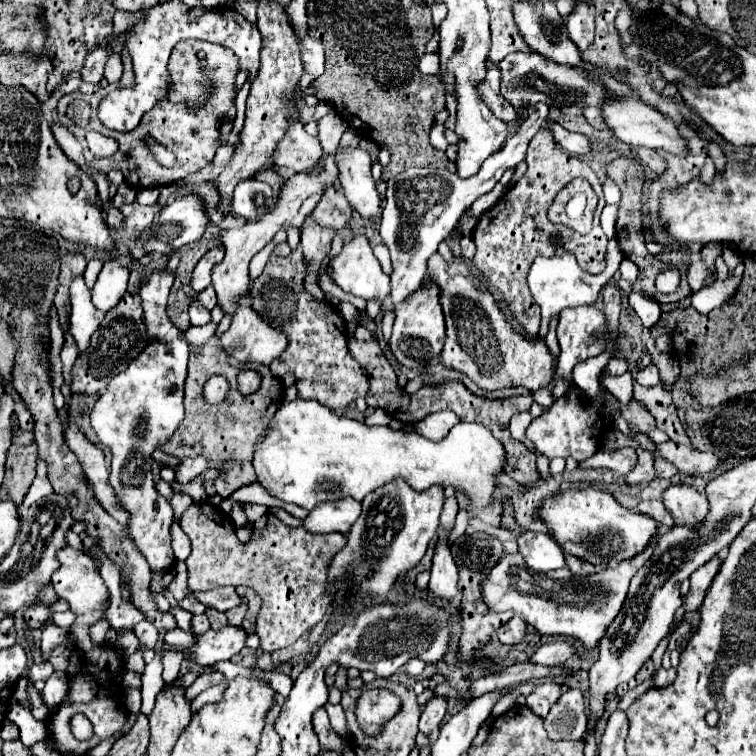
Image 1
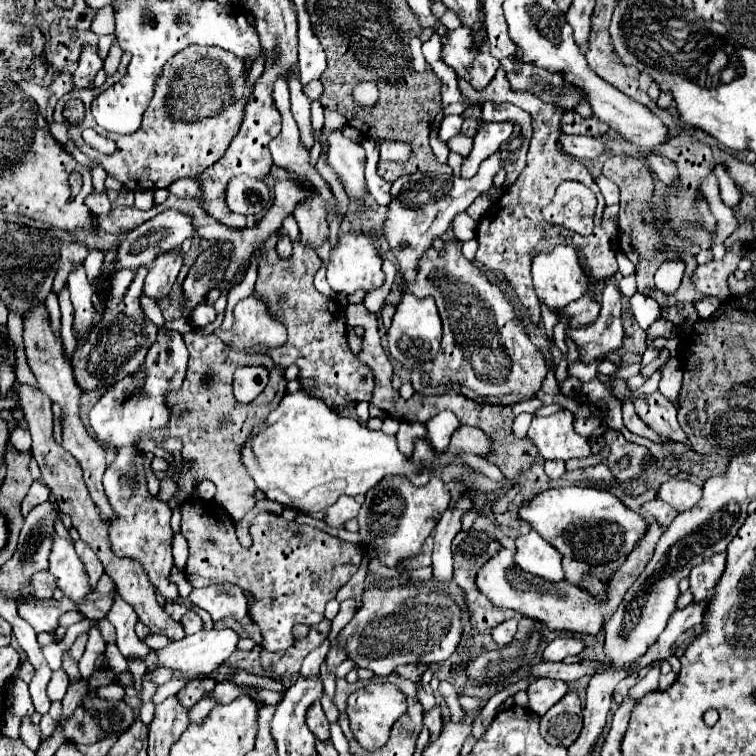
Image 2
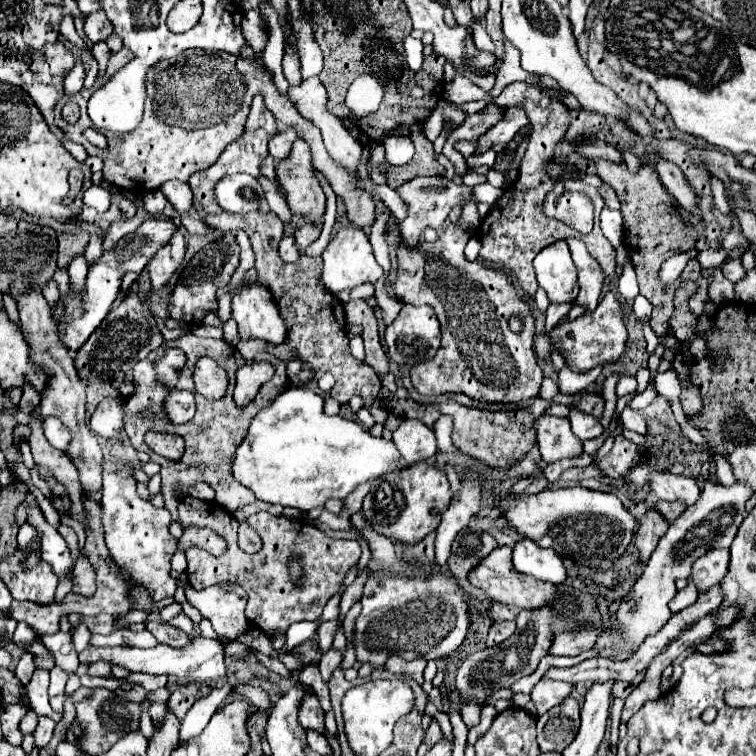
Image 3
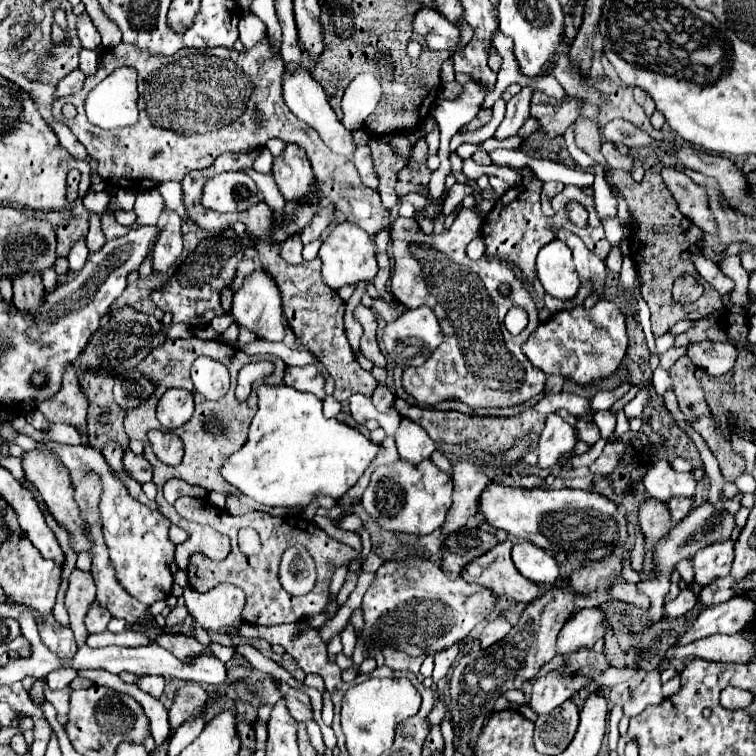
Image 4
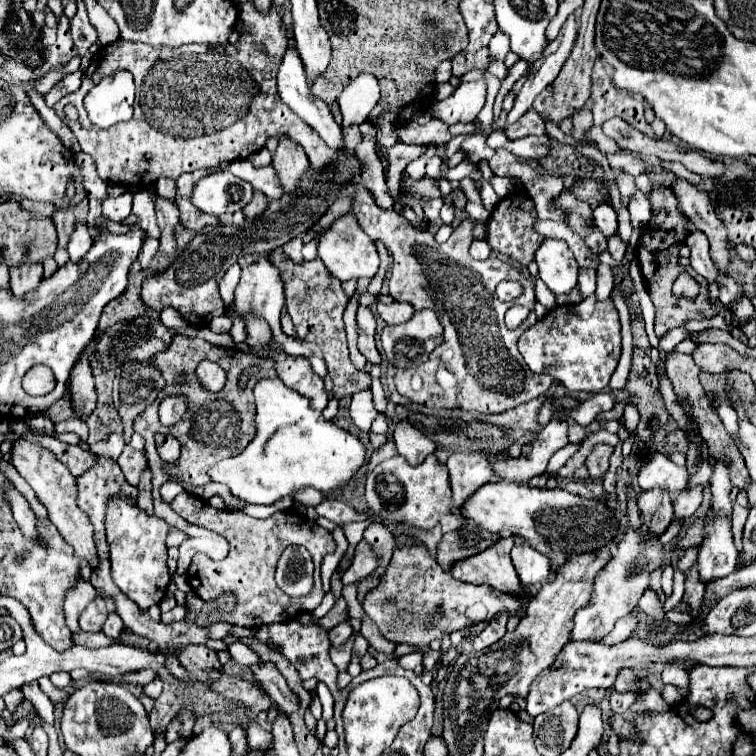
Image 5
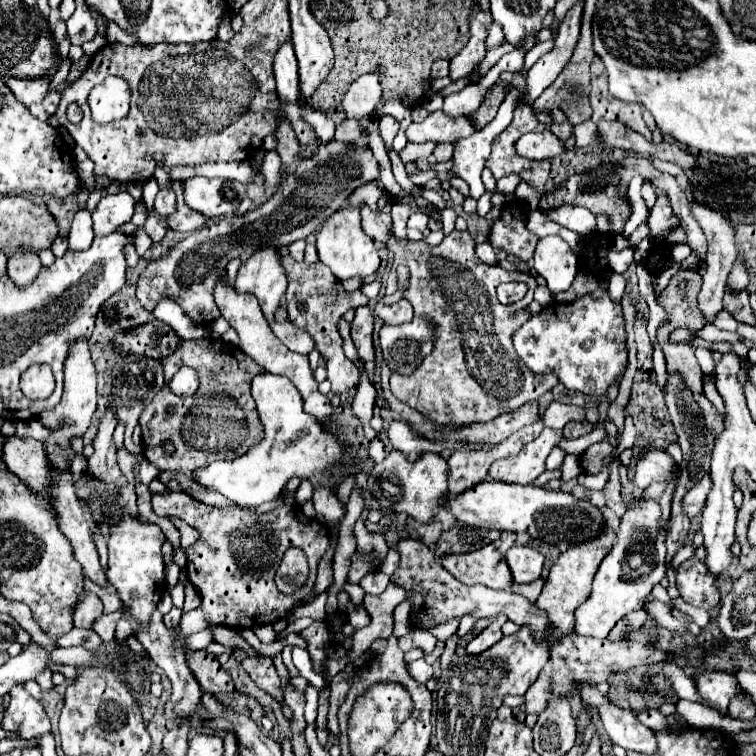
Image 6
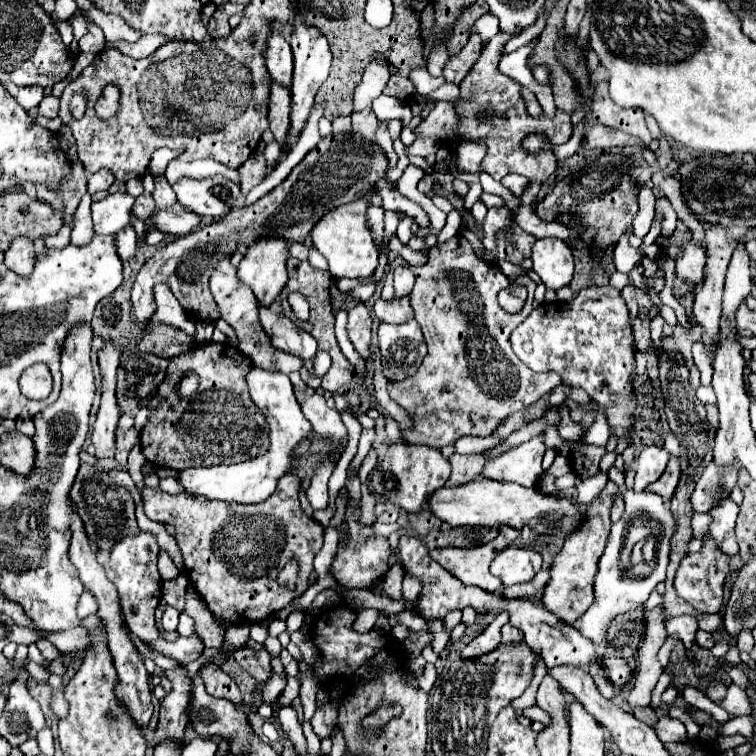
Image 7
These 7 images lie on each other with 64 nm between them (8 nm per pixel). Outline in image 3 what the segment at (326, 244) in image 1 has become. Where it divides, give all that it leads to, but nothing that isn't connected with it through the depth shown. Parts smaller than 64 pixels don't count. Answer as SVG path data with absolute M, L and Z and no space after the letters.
M296 140L290 158L282 160L276 168L278 182L286 192L288 206L306 222L324 220L326 196L312 172L312 152L306 140Z

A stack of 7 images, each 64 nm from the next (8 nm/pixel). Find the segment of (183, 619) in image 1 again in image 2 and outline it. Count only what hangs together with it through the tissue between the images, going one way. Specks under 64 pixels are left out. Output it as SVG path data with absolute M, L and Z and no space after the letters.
M176 602L171 604L166 603L163 609L172 619L176 620L177 622L180 622L181 618L188 612L188 609L184 605Z

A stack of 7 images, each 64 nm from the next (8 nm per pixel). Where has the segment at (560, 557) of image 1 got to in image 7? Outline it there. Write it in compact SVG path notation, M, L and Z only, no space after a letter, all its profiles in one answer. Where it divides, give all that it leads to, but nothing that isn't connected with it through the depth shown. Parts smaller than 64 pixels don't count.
M506 548L494 558L490 570L500 576L504 586L512 586L532 580L540 572L540 566L542 556L538 552L528 548Z

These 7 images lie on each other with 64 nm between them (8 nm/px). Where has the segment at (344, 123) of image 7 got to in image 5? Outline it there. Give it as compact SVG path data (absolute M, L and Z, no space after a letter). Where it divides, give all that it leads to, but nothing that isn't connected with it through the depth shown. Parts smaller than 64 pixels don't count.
M354 124L348 128L343 127L342 130L346 147L350 150L354 150L357 145L362 142L362 135L359 126Z

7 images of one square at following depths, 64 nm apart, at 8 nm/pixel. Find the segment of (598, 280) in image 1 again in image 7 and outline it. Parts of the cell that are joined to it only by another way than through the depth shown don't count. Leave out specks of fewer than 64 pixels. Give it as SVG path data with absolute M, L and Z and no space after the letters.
M558 238L536 240L532 248L532 268L550 290L560 290L572 282L572 248Z

